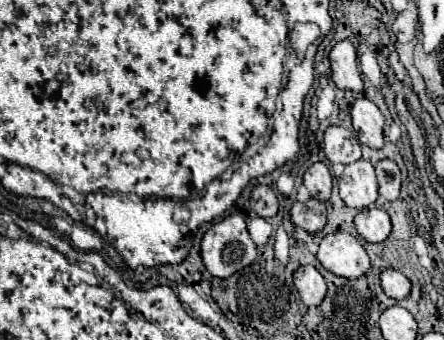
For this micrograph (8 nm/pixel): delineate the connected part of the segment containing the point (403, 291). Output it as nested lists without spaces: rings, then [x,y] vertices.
[[[388,268],[380,274],[380,284],[382,284],[382,290],[386,292],[386,296],[390,296],[394,300],[404,300],[410,294],[410,280],[394,268]]]

